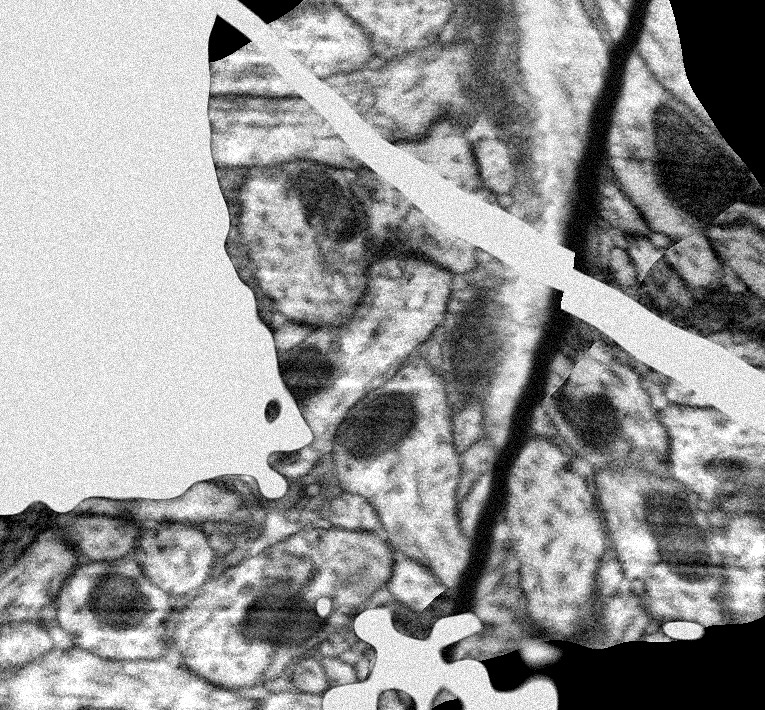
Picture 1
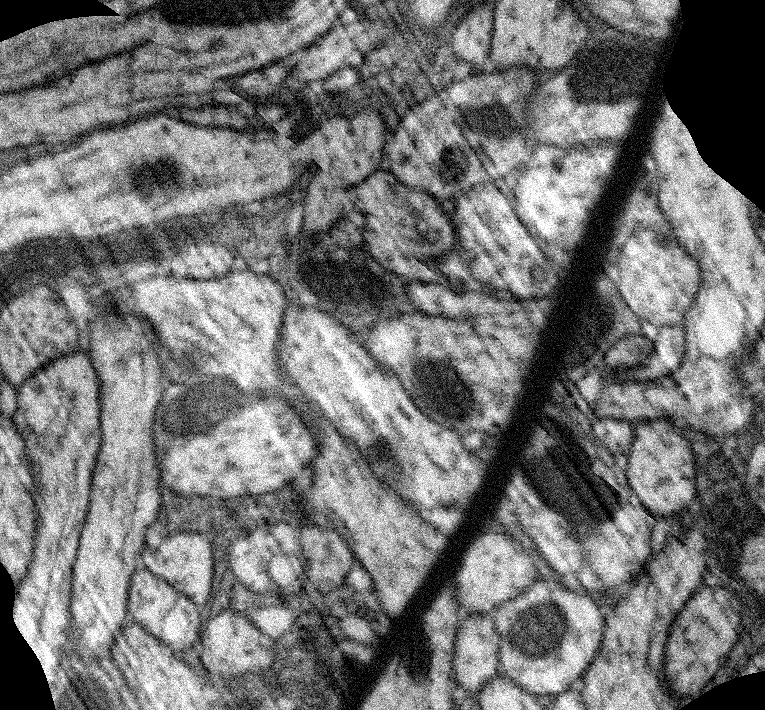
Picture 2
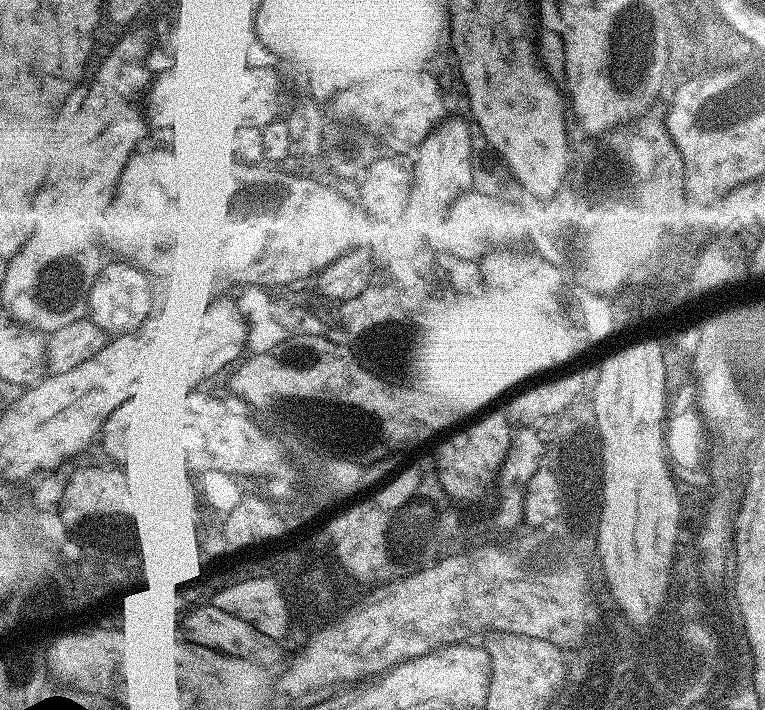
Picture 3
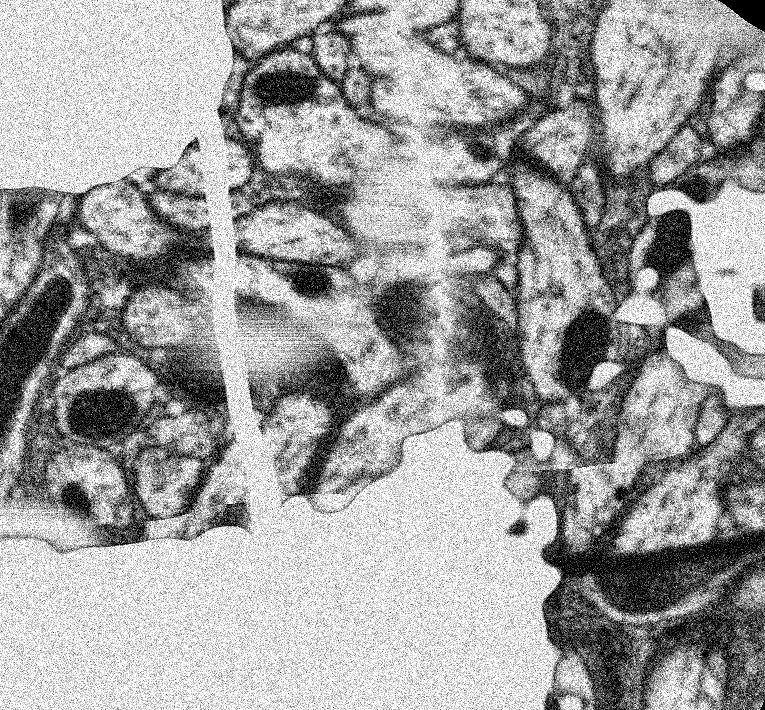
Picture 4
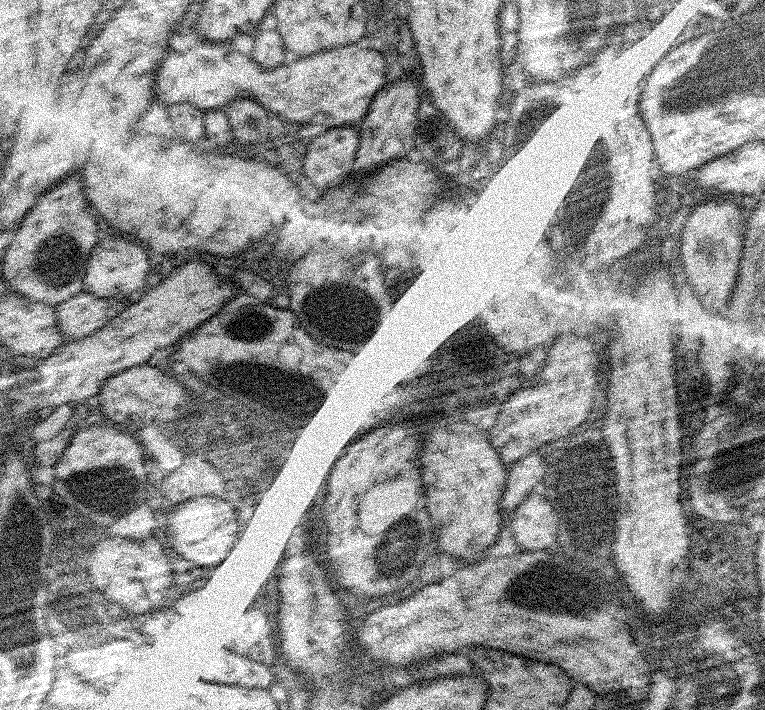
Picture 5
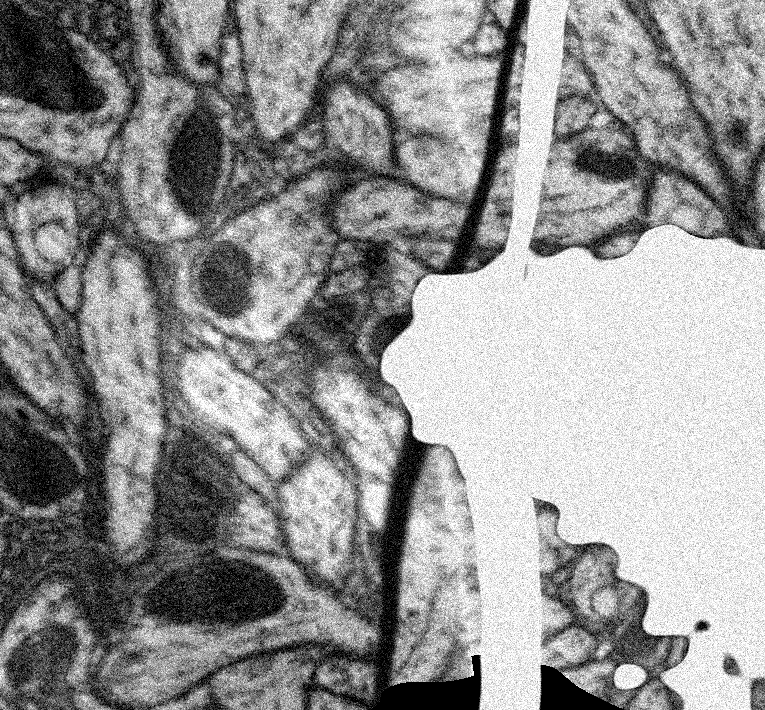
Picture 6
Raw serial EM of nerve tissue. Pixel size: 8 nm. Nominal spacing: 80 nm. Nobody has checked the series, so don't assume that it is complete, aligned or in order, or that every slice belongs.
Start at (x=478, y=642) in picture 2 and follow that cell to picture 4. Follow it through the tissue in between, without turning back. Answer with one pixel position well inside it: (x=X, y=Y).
(x=192, y=214)

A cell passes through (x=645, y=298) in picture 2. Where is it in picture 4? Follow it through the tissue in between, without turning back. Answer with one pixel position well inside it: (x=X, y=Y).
(x=500, y=21)

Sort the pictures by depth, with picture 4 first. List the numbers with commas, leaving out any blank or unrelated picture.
4, 6, 5, 3, 1, 2

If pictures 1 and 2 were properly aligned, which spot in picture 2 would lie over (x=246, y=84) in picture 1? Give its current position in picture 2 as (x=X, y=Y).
(x=78, y=467)

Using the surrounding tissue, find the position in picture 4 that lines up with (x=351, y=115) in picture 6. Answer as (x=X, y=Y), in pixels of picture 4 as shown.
(x=551, y=149)

